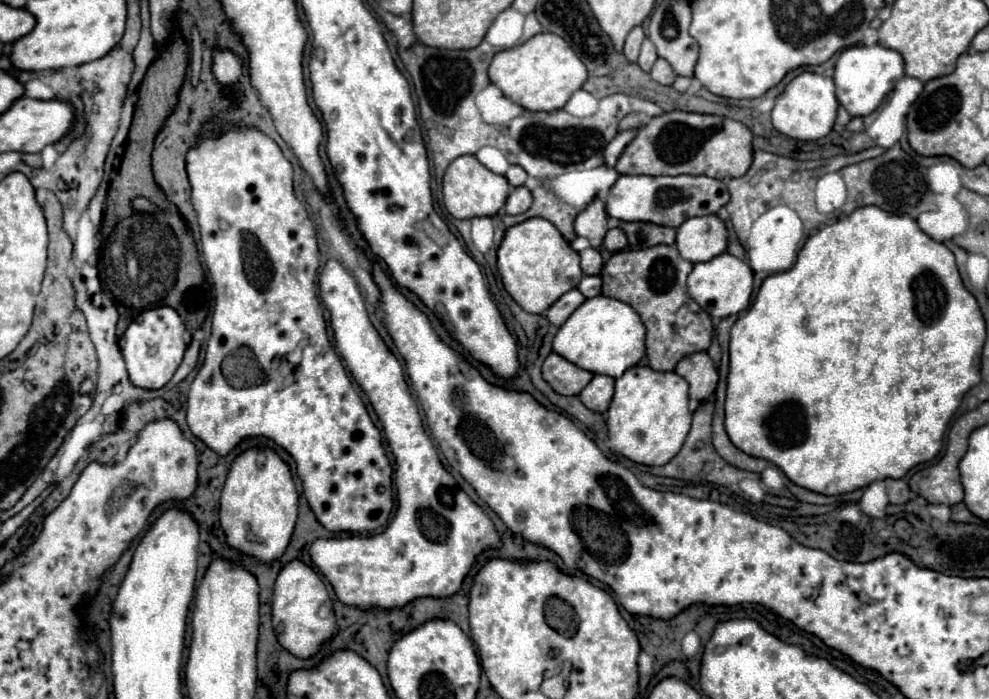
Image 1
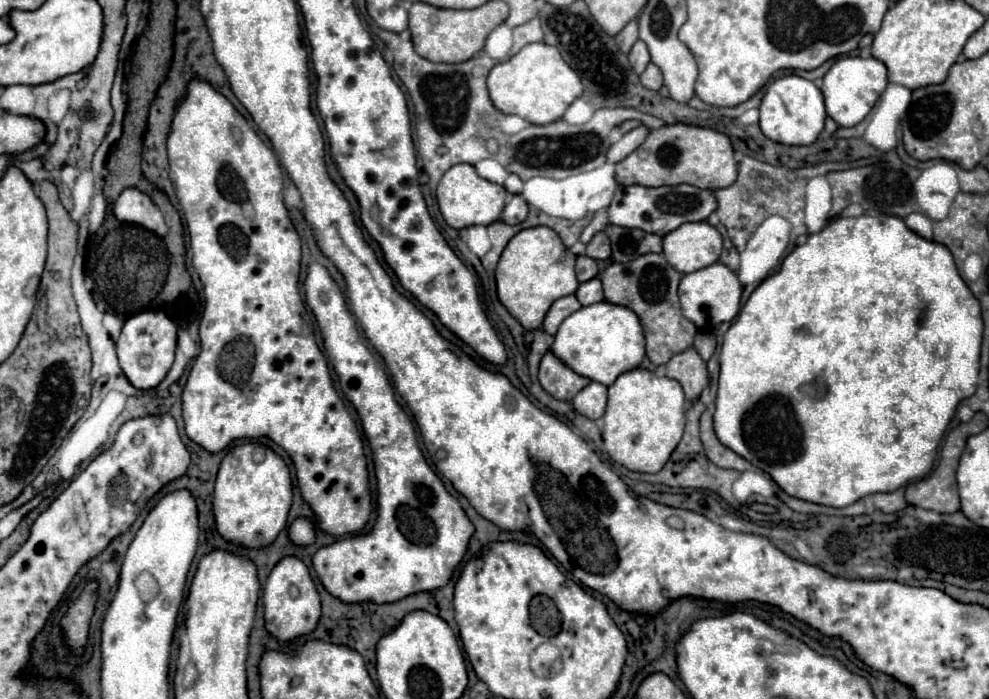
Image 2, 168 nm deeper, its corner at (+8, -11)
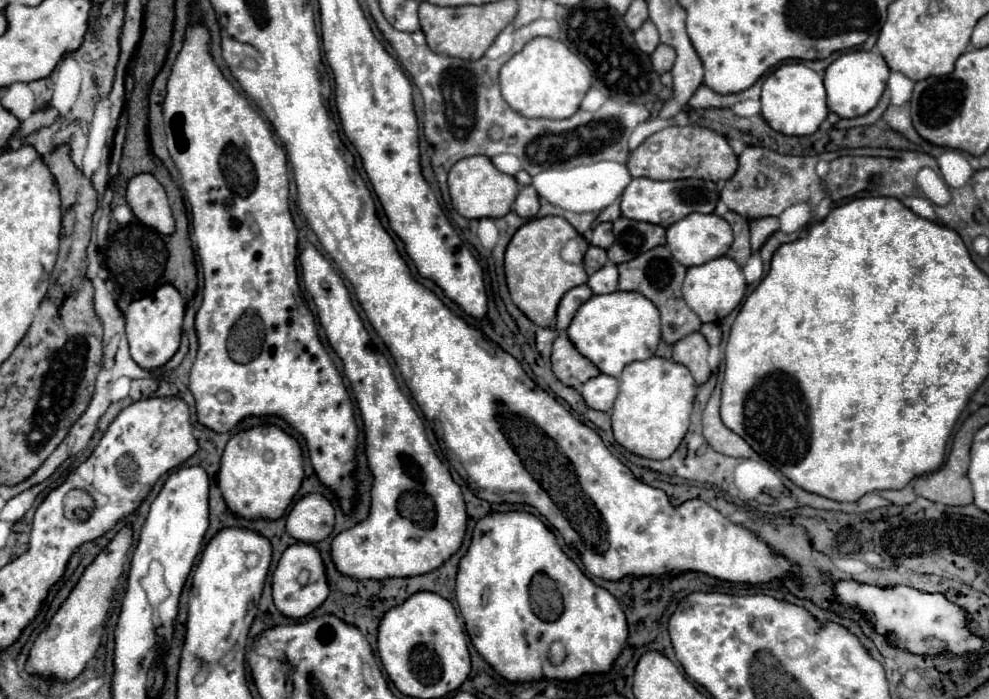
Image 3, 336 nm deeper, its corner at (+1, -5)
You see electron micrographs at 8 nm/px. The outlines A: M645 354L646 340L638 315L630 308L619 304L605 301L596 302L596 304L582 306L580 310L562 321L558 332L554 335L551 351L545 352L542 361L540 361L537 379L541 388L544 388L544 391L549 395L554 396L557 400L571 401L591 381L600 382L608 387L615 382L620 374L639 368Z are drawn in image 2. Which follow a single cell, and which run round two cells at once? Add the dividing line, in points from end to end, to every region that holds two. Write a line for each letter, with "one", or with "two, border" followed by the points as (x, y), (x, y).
A: two, border (550, 351), (570, 367), (590, 381)

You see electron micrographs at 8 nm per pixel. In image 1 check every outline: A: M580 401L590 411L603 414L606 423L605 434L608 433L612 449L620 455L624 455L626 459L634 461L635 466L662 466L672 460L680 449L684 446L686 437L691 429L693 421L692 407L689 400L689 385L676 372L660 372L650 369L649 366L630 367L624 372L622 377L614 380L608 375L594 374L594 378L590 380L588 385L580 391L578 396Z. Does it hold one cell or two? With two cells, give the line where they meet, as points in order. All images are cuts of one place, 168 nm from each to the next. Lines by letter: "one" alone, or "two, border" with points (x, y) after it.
A: two, border (615, 380), (611, 401), (603, 414)

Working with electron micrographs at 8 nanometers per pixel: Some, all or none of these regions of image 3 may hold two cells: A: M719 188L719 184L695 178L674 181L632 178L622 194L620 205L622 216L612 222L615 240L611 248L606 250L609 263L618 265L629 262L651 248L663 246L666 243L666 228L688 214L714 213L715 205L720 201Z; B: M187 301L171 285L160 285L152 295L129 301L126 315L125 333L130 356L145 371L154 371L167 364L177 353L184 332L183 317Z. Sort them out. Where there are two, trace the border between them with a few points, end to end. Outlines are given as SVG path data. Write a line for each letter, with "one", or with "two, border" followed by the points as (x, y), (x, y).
A: two, border (622, 214), (624, 217), (648, 221), (662, 225), (665, 228)
B: one

